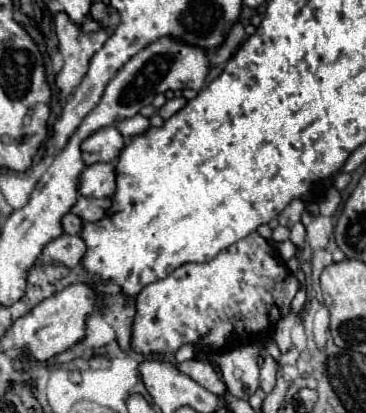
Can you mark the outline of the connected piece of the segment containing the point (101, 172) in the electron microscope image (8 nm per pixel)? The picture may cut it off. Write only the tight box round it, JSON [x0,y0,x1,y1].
[78,163,114,197]

